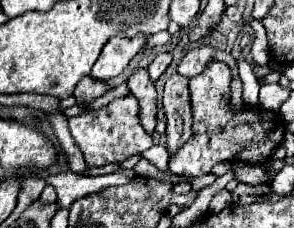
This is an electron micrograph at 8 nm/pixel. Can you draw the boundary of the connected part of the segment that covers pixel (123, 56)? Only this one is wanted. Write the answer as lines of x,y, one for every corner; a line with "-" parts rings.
137,34
133,38
119,38
113,36
101,50
91,76
95,80
109,80
113,76
119,76
123,72
123,68
129,64
129,60
141,52
147,46
149,36
145,34

